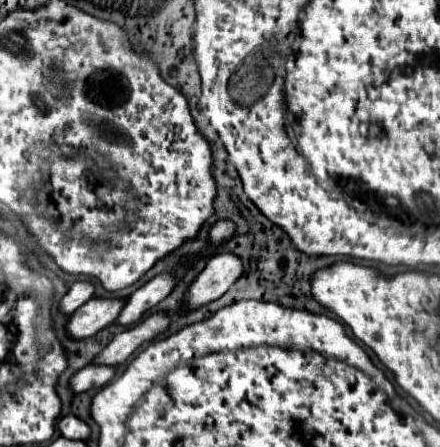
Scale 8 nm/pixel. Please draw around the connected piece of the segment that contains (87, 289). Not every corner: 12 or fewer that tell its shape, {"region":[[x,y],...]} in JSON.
{"region":[[77,281],[59,299],[57,309],[71,315],[93,297],[93,283]]}

